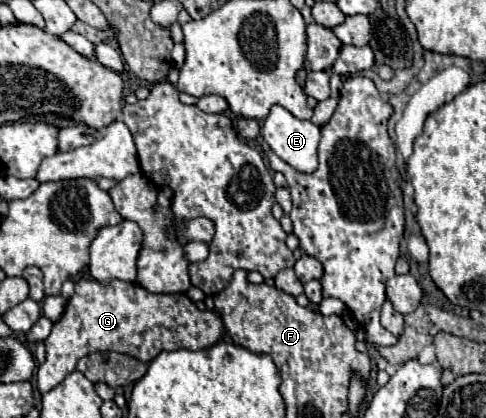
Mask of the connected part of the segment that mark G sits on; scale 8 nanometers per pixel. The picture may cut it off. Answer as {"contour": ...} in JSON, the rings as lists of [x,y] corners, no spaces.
{"contour":[[[81,279],[75,283],[75,295],[69,299],[65,313],[45,339],[47,359],[39,365],[37,391],[51,391],[71,371],[75,371],[77,361],[89,353],[117,351],[149,363],[161,351],[175,351],[183,347],[207,349],[215,345],[223,333],[221,317],[215,311],[199,311],[185,293],[157,295],[137,283],[119,279],[113,279],[107,285],[99,285],[93,279]]]}

